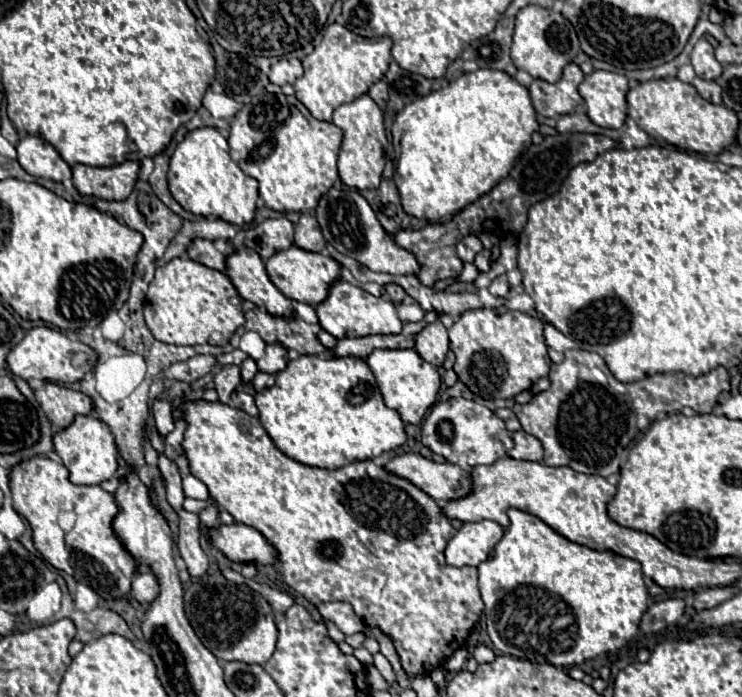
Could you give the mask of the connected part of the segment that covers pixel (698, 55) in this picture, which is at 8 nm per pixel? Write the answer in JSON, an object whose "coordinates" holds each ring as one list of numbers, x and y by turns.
{"coordinates":[[700,38,696,42,692,50,692,66,696,74,704,80,716,80,722,74,722,66,714,58,714,46,706,38]]}

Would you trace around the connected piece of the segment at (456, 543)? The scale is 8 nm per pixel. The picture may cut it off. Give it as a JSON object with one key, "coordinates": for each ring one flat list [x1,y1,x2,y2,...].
{"coordinates":[[494,520,464,524,446,546,450,566,478,566,502,540,504,528]]}

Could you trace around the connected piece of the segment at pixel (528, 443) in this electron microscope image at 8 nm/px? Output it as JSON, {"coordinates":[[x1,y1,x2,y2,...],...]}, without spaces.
{"coordinates":[[518,430,518,432,512,434,512,438,514,438,514,448,508,452,510,458,542,462,544,448,542,448,542,442,540,442,536,436,526,434,524,430]]}

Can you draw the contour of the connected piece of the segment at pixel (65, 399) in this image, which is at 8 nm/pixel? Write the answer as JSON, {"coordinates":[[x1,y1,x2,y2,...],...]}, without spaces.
{"coordinates":[[46,382,42,388,34,390,34,394,54,424,54,430,64,430,74,422,76,416,90,416,94,410,92,400,86,394,60,384]]}

